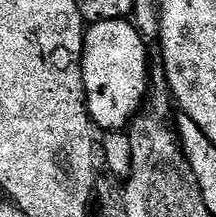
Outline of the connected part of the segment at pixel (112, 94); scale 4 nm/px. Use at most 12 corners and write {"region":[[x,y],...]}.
{"region":[[126,18],[83,36],[87,111],[122,131],[147,94],[147,46]]}

